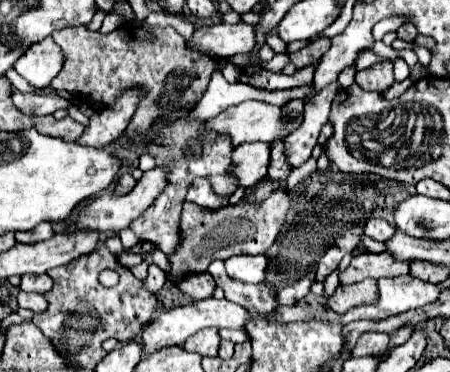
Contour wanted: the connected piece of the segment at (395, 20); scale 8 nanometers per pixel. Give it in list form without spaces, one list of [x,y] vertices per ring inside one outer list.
[[[395,16],[390,18],[385,18],[378,22],[373,30],[372,35],[375,41],[381,41],[383,36],[393,29],[393,31],[397,31],[397,29],[402,26],[406,22],[406,17],[403,16]]]

